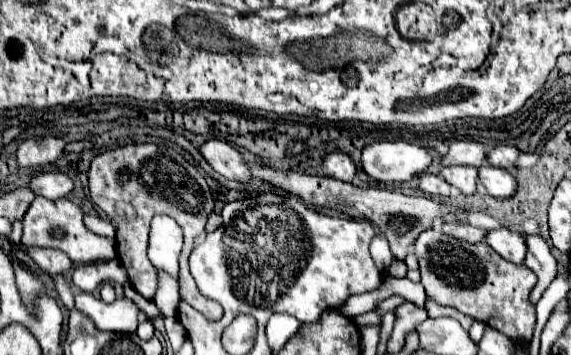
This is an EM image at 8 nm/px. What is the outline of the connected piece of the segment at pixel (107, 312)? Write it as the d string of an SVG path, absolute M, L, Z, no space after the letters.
M78 292L76 310L90 318L98 330L132 334L138 326L138 308L128 298L116 298L112 304L106 304L94 294Z

